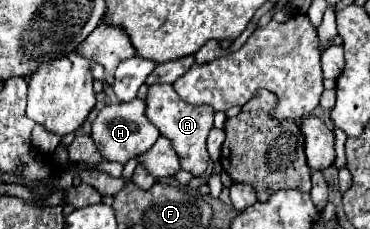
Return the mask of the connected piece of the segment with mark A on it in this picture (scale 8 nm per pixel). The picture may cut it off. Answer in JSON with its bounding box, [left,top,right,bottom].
[146,85,214,177]

